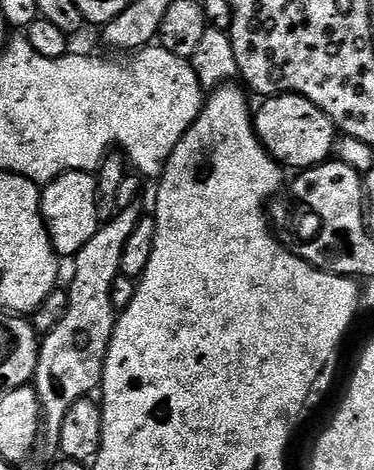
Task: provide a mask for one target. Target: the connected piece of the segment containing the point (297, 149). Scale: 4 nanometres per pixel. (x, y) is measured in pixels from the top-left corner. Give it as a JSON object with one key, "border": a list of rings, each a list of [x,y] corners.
{"border":[[[292,93],[270,95],[262,103],[265,104],[258,111],[256,108],[253,115],[253,127],[257,131],[257,140],[282,168],[318,167],[334,154],[339,132],[331,117],[327,117],[319,105],[307,101],[307,97]]]}

